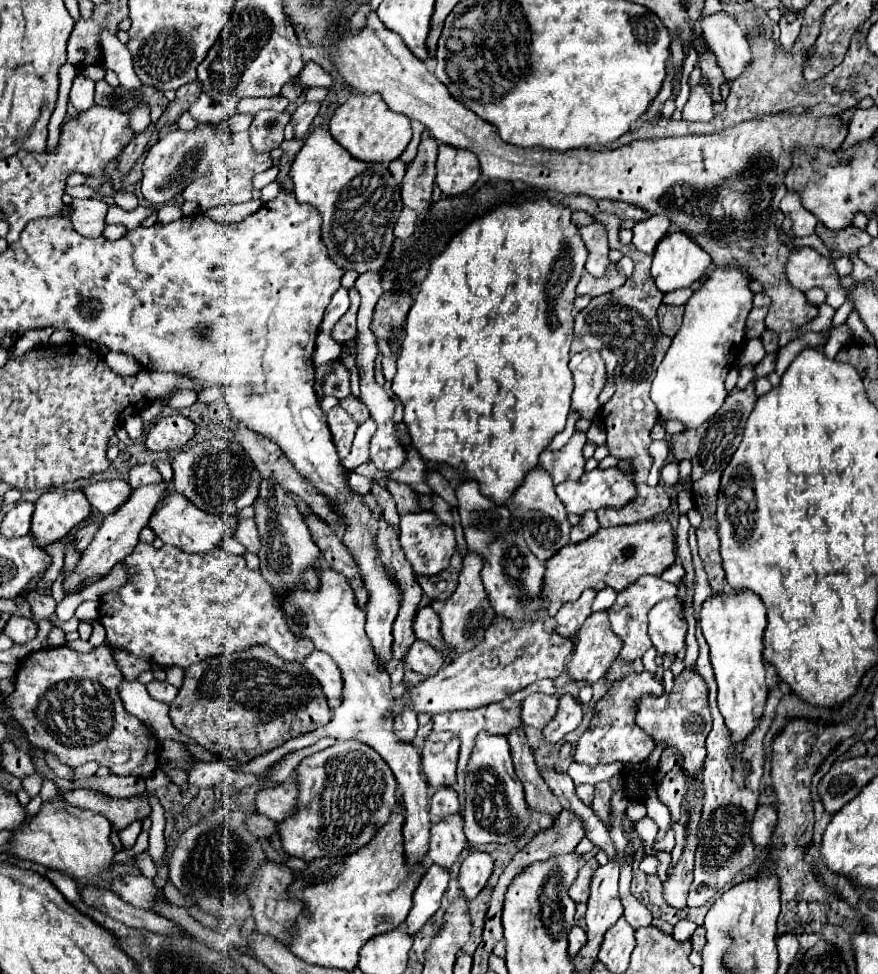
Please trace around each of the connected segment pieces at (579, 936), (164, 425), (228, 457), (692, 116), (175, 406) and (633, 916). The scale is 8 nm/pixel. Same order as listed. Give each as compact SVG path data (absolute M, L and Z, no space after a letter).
M574 926L574 928L570 930L570 934L568 934L568 942L570 942L568 954L574 958L574 956L584 948L584 942L586 942L586 930L580 928L580 926Z
M182 414L164 416L164 418L158 418L158 422L150 428L146 446L154 452L180 450L196 434L198 434L198 426L190 418L186 418Z
M206 440L186 446L172 458L172 468L174 490L210 514L232 516L256 500L260 474L244 454L244 448L234 440Z
M696 86L690 92L690 100L686 102L682 110L684 120L698 120L698 122L710 122L712 120L712 98L706 92L704 86Z
M178 390L170 400L168 400L168 406L172 410L184 410L184 408L190 408L194 402L196 402L198 394L192 392L192 390Z
M624 864L620 870L620 900L624 906L624 918L632 928L650 926L652 914L646 910L646 906L642 906L636 898L632 898L630 880L632 880L632 866Z

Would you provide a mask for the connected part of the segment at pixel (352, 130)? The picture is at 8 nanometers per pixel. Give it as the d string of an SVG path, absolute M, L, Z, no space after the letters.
M356 94L350 96L332 116L330 134L340 142L354 158L364 162L392 162L396 160L412 138L410 118L396 114L380 98L380 94Z

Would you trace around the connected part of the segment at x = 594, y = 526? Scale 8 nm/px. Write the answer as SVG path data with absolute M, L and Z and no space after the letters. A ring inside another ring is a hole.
M588 510L588 514L580 516L580 522L576 526L572 526L572 534L570 534L570 542L582 542L588 536L596 534L596 530L600 528L598 520L596 520L596 512Z

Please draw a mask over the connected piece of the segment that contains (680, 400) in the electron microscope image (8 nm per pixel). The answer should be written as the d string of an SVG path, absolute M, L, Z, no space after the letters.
M736 266L714 268L708 280L694 290L686 302L682 326L652 382L652 400L664 420L678 420L684 428L698 428L720 410L728 394L724 380L744 346L744 324L750 310L748 276Z

